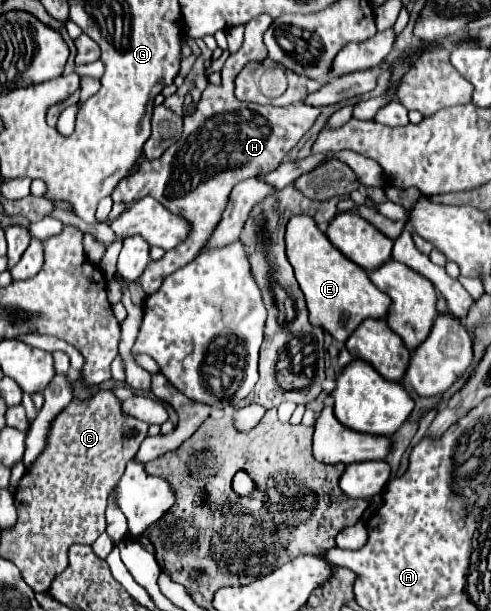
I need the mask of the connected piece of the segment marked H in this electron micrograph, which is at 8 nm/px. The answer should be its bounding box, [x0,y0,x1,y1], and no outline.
[112,16,320,294]

